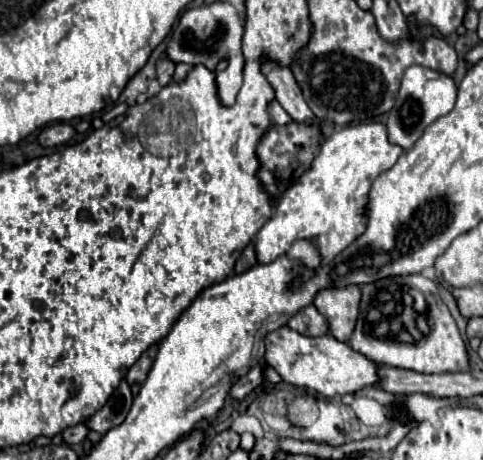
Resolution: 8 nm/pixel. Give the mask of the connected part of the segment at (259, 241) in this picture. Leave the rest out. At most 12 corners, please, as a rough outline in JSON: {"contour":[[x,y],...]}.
{"contour":[[343,127],[255,235],[259,263],[299,239],[321,265],[367,227],[375,177],[403,149]]}

